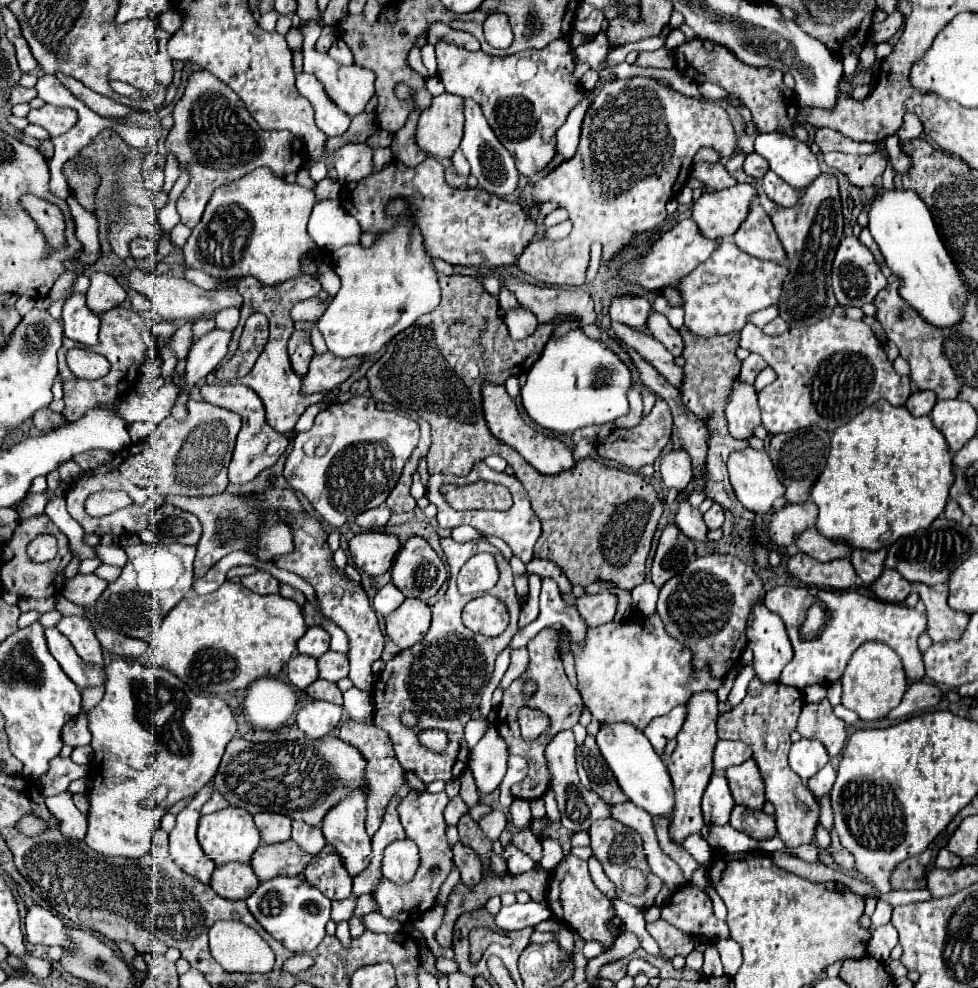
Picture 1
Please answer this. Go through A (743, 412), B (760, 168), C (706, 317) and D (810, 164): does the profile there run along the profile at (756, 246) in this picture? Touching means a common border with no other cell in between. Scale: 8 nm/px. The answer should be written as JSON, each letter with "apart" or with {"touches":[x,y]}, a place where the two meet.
{"A":"apart","B":"apart","C":{"touches":[754,255]},"D":"apart"}

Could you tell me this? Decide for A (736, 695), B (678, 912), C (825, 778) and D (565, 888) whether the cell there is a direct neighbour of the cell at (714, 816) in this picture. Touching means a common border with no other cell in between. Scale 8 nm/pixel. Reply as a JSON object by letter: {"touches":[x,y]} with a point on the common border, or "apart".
{"A":"apart","B":"apart","C":"apart","D":"apart"}

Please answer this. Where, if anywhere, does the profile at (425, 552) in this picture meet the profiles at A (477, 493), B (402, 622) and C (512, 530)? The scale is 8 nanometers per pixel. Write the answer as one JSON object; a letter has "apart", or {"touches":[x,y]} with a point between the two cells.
{"A":"apart","B":{"touches":[416,597]},"C":"apart"}

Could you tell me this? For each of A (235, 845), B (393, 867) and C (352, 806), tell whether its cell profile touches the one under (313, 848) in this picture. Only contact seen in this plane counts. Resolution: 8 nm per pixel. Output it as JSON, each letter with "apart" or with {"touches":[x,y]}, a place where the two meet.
{"A":"apart","B":"apart","C":{"touches":[323,834]}}

